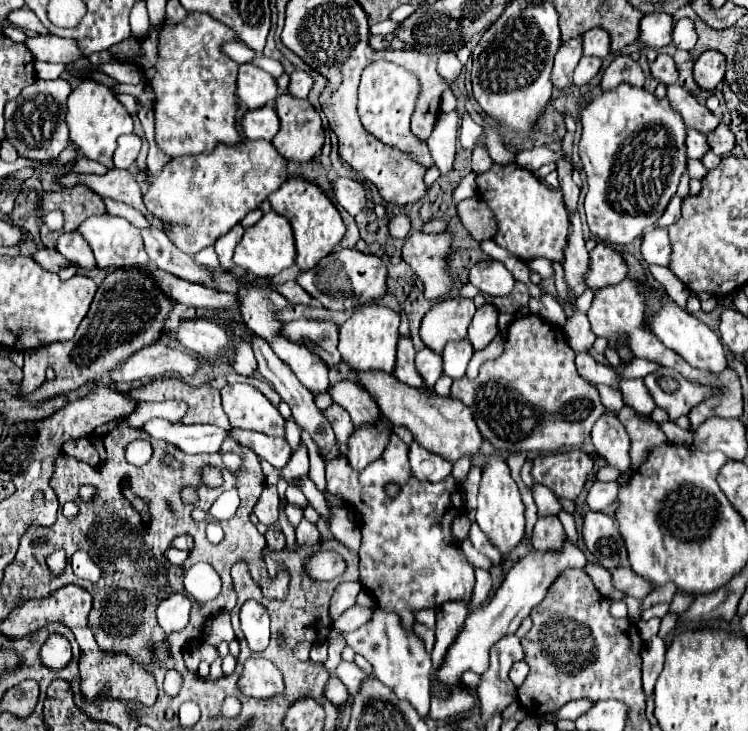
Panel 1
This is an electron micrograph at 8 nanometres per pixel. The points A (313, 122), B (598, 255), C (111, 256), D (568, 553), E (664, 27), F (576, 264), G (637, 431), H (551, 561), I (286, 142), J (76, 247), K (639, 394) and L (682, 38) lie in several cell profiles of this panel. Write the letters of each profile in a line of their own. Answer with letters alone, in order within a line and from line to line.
A I
B
C
D H
E
F
G
J
K
L

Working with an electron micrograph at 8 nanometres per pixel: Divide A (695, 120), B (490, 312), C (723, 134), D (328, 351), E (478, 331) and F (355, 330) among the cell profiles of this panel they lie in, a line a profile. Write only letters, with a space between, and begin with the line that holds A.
A
B E
C
D
F

